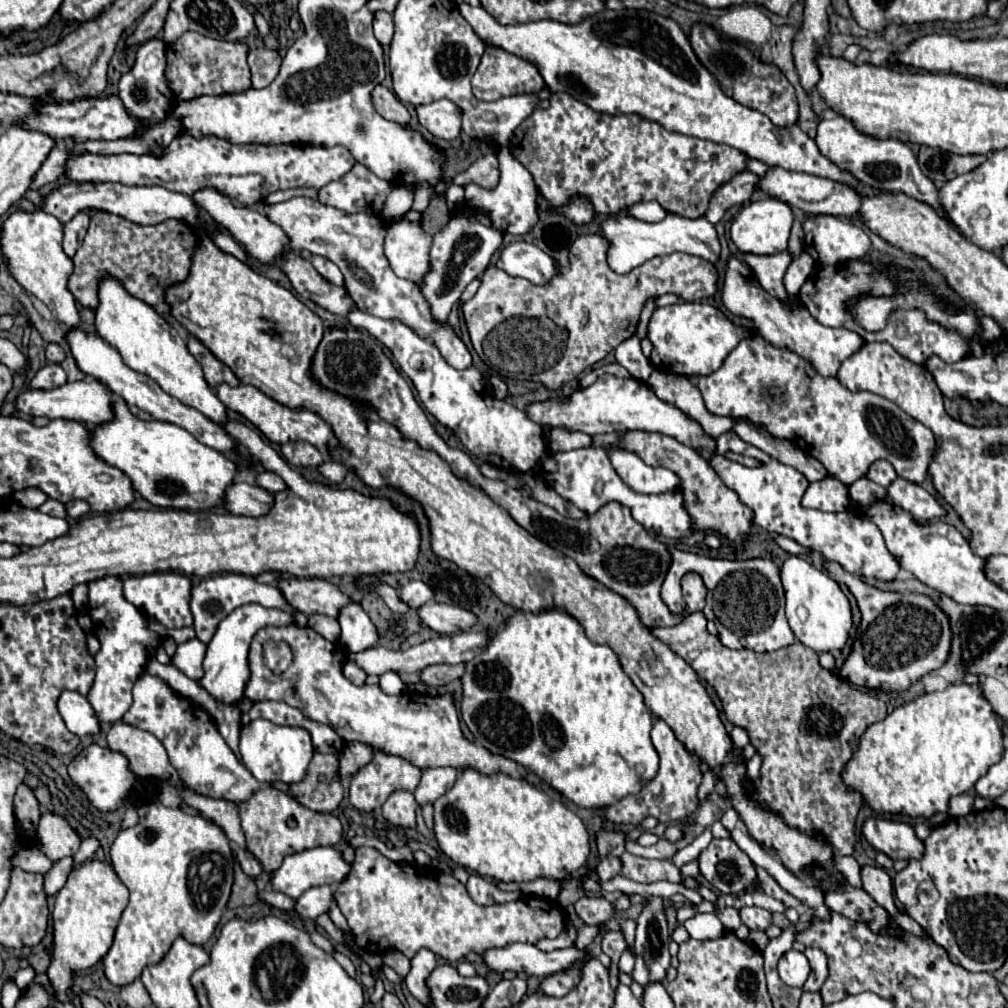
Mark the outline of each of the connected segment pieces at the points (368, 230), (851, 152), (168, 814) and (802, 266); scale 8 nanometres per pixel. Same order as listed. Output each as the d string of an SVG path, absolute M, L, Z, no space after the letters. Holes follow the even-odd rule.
M295 197L277 205L269 205L263 207L263 211L273 223L277 223L287 233L291 249L307 249L313 255L331 259L341 269L345 277L345 287L359 311L365 311L379 319L401 319L401 323L413 327L413 331L417 331L421 339L433 343L441 351L441 357L453 369L469 369L473 365L471 353L459 339L455 329L449 323L437 323L433 319L429 301L421 295L419 285L397 277L389 267L389 261L383 253L385 225L377 215L351 215L307 197Z
M837 115L833 119L821 119L817 125L817 135L815 135L815 143L819 147L819 151L837 167L851 171L859 181L877 187L877 189L889 189L889 191L903 191L919 201L929 203L941 217L947 219L947 215L941 209L941 203L937 199L937 187L933 185L931 179L927 179L919 165L917 159L913 155L913 151L897 139L875 139L869 135L859 133L851 121L847 121L845 117Z
M157 799L139 805L137 811L139 811L139 823L131 829L123 829L117 835L117 839L113 841L111 851L109 851L111 865L115 869L117 877L129 889L129 905L125 907L123 917L117 925L111 949L101 959L105 977L113 985L133 983L147 965L159 963L167 955L169 947L173 945L173 939L177 939L177 937L185 937L193 945L203 945L205 941L209 941L223 911L225 911L225 905L227 905L233 885L231 847L229 847L229 839L225 837L221 827L217 827L215 823L207 821L201 815L189 815L183 809L169 809L169 807L161 805ZM197 857L199 857L199 861L209 859L213 863L213 867L217 869L217 873L213 877L219 877L219 879L205 881L205 897L193 899L189 895L189 887L187 887L187 871L189 871L191 861Z
M801 253L799 257L795 257L791 261L791 265L787 267L787 273L783 277L783 283L785 283L787 291L789 291L789 295L797 295L799 293L801 285L811 275L813 267L815 267L815 261L811 259L809 253Z

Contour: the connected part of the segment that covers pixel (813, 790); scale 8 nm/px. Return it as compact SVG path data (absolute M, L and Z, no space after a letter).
M693 613L673 627L653 627L651 633L653 637L669 645L673 653L685 659L685 663L689 663L695 673L715 689L727 721L747 731L749 743L763 759L761 775L753 789L753 801L759 807L765 807L767 811L771 809L773 813L781 815L785 825L805 835L823 839L831 845L835 855L851 855L855 847L855 819L863 805L863 799L859 793L843 785L841 771L857 751L857 743L863 731L871 723L885 719L885 703L871 693L855 689L831 671L825 671L819 665L819 655L799 641L775 653L755 653L749 649L733 651L727 649L717 637L709 635L705 625L707 619L703 617L703 613Z

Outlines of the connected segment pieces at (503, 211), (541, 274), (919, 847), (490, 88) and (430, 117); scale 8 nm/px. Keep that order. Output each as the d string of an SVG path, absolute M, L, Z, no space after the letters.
M509 147L499 149L497 157L499 157L499 171L501 171L499 185L491 191L481 189L477 185L467 185L465 201L467 205L489 213L493 227L497 231L503 229L513 235L525 235L537 223L537 185L533 181L533 175L529 175L529 171L521 163L517 163L517 159L513 159L513 153L509 151Z
M525 241L511 243L499 251L497 267L513 277L529 279L535 285L545 285L553 275L557 275L559 267L553 257L543 253L537 245L529 245Z
M867 819L863 825L863 835L867 841L893 861L899 859L921 859L925 853L923 841L915 835L915 829L907 823Z
M487 45L485 53L481 57L481 63L477 67L477 73L471 79L471 87L473 87L473 95L477 99L497 101L497 99L503 99L509 95L527 95L529 91L539 93L545 87L545 81L543 81L539 69L531 61L517 57L513 53L507 53L501 48Z
M439 99L429 105L419 105L417 109L419 123L437 139L453 141L461 133L461 111L449 99Z

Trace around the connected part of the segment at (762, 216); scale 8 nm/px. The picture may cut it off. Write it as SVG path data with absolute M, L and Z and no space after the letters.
M761 199L745 205L731 225L731 239L739 247L741 253L755 255L773 255L787 249L789 233L793 225L793 211L787 203L779 199Z

